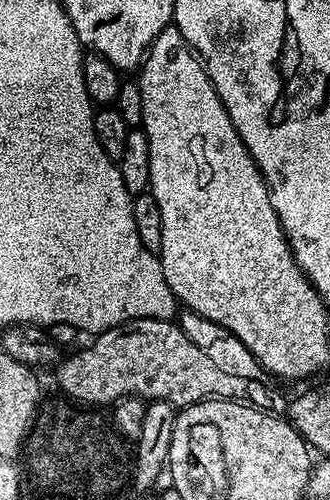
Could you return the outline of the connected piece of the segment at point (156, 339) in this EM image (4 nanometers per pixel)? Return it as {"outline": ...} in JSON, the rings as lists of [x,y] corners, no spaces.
{"outline":[[[153,317],[128,321],[125,325],[116,325],[103,333],[93,336],[85,349],[77,348],[63,358],[55,366],[56,381],[60,384],[59,392],[73,401],[82,401],[89,407],[111,406],[124,397],[143,397],[145,402],[169,401],[174,407],[197,405],[200,401],[238,401],[241,405],[253,405],[255,409],[263,409],[273,415],[285,412],[286,398],[276,389],[271,389],[264,381],[241,379],[238,375],[230,375],[210,355],[206,355],[199,347],[194,347],[190,339],[180,330],[179,324],[172,321],[159,321]]]}

